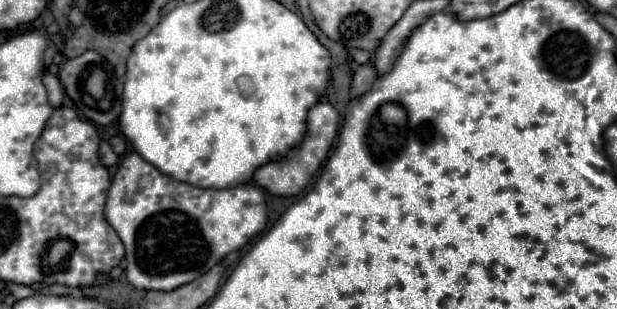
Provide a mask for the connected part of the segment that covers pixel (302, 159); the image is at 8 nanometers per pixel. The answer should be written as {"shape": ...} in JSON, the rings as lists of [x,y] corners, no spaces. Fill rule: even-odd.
{"shape":[[[317,103],[315,107],[311,107],[307,115],[307,133],[303,141],[297,147],[289,149],[281,161],[271,161],[261,165],[253,177],[255,183],[271,191],[273,195],[299,195],[307,187],[311,177],[319,171],[323,159],[327,157],[333,139],[337,135],[337,123],[339,123],[339,113],[331,103]]]}

